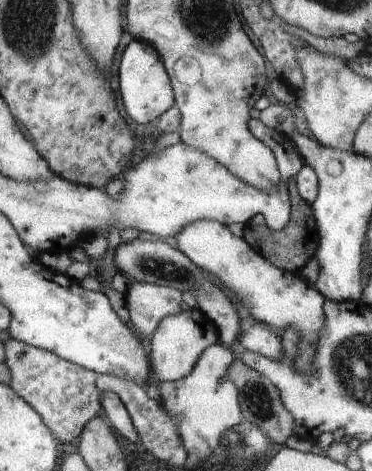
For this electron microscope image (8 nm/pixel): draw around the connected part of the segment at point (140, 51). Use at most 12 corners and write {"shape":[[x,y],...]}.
{"shape":[[131,41],[119,77],[125,109],[151,123],[174,106],[152,45]]}

